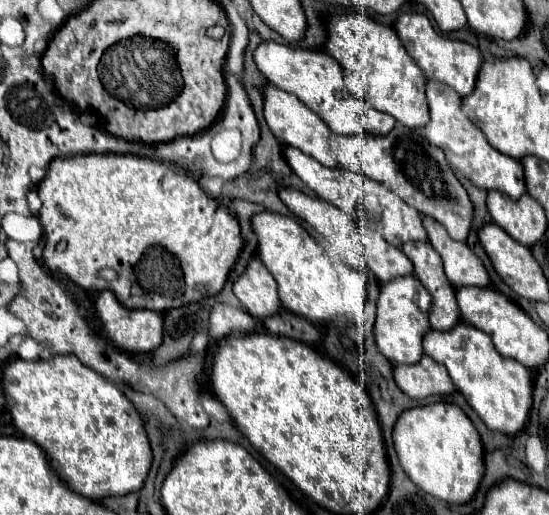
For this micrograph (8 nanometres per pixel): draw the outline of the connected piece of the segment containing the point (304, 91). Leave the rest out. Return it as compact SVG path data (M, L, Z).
M263 41L255 49L253 57L255 57L257 69L265 75L265 79L269 83L273 83L275 87L279 87L287 93L293 93L313 113L317 113L333 133L381 135L381 133L389 133L397 125L397 121L391 115L373 109L359 97L353 97L353 93L349 93L349 89L343 83L343 71L339 67L339 63L323 51L295 49L295 47L277 43L277 41Z

